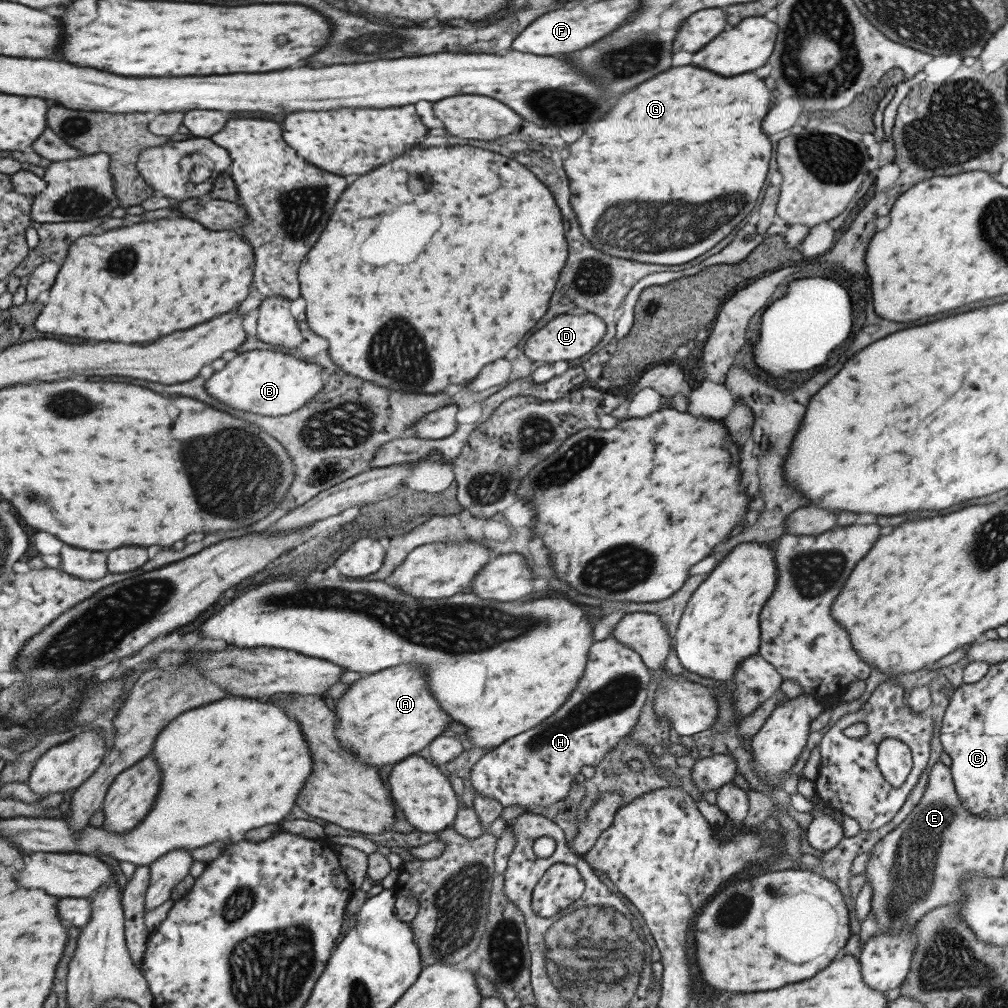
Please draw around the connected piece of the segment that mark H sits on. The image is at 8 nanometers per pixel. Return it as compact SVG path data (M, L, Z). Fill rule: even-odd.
M609 636L590 644L586 660L583 678L577 682L577 688L573 690L573 694L569 694L569 700L559 706L558 711L539 722L539 726L533 726L531 730L492 747L470 767L469 782L475 794L495 800L503 808L517 806L526 809L530 805L553 805L569 793L571 781L580 773L582 766L597 766L606 752L621 743L633 730L639 711L647 700L647 688L651 680L640 656Z

